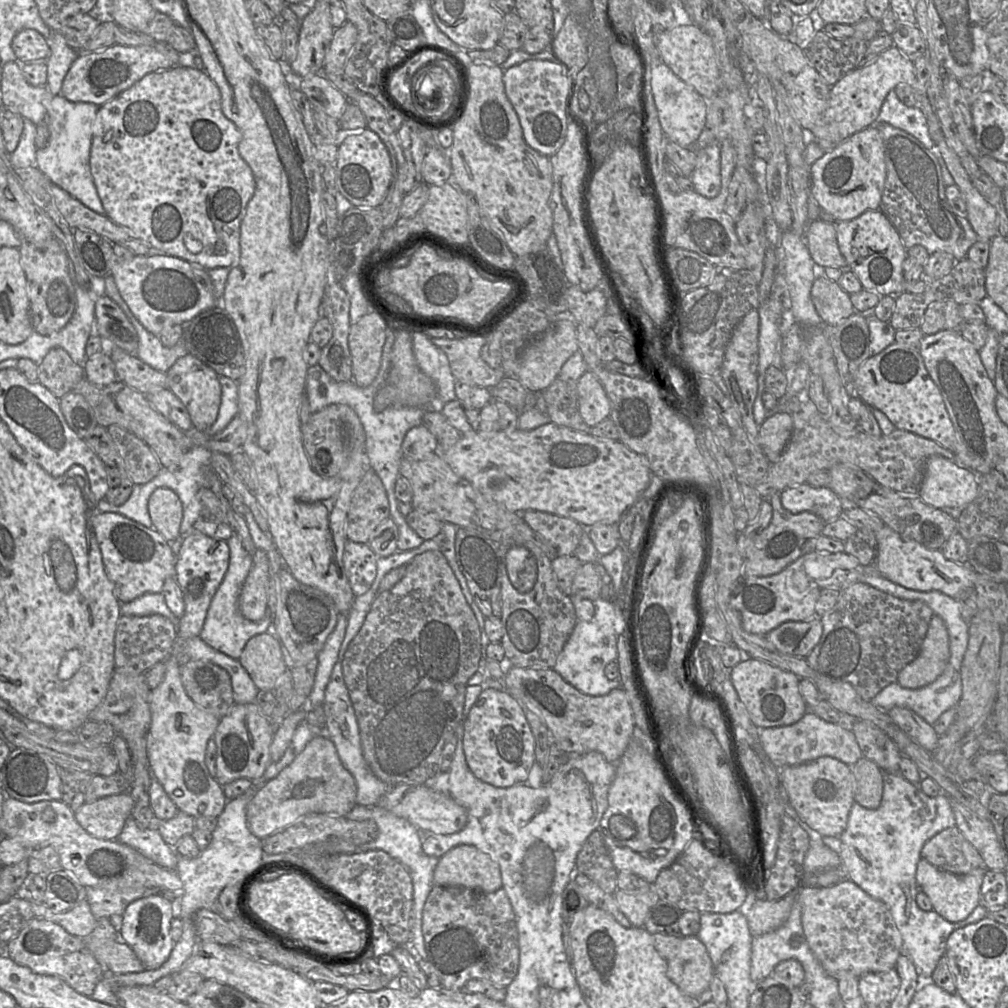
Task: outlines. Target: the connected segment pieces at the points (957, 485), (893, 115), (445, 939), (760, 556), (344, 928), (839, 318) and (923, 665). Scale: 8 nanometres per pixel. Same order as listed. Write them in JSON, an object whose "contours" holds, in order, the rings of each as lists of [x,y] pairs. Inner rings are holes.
{"contours":[[[[932,456],[925,466],[919,497],[928,505],[946,511],[962,510],[979,491],[979,475],[942,456]]],[[[892,89],[886,96],[878,117],[879,123],[887,123],[904,130],[918,139],[937,157],[941,157],[938,147],[932,140],[928,121],[923,112],[917,107],[906,106]]],[[[433,885],[423,906],[422,933],[426,958],[435,968],[441,986],[463,990],[471,979],[486,980],[496,987],[506,988],[516,977],[519,967],[518,930],[515,913],[503,888],[483,892],[457,886]]],[[[780,492],[768,500],[772,506],[772,520],[751,544],[745,559],[744,577],[765,577],[781,572],[801,556],[814,551],[817,538],[822,535],[825,522],[812,512],[791,513],[781,503]]],[[[281,871],[268,874],[251,887],[249,906],[253,916],[261,923],[320,952],[345,955],[356,953],[363,947],[363,935],[360,937],[345,914],[321,897],[302,875]]],[[[825,276],[817,277],[813,282],[811,298],[826,325],[839,324],[856,312],[850,294]]],[[[934,614],[917,657],[899,672],[896,682],[908,689],[929,685],[945,671],[949,659],[948,630],[942,618]]]]}

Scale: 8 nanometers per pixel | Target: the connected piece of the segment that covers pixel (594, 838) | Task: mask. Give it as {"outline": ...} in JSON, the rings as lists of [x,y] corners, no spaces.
{"outline":[[[600,830],[593,831],[583,843],[576,857],[575,872],[586,875],[612,896],[618,890],[618,871]]]}

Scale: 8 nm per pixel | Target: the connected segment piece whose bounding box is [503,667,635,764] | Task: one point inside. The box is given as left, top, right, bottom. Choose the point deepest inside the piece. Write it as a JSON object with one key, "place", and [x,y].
{"place":[578,723]}

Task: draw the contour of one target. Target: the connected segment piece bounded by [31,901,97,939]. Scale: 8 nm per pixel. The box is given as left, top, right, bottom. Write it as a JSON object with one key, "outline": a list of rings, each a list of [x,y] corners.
{"outline":[[[83,901],[73,909],[62,913],[53,913],[45,906],[32,902],[31,908],[35,917],[54,922],[69,934],[81,939],[86,939],[93,932],[97,921],[87,901]]]}

